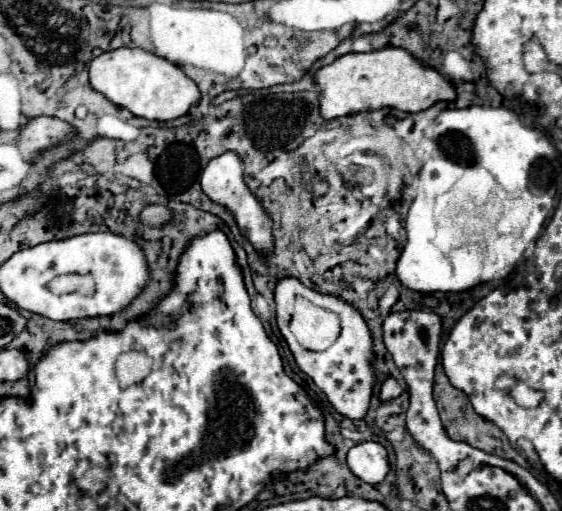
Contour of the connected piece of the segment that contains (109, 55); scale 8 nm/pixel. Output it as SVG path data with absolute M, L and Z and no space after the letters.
M118 48L112 52L102 52L90 64L90 84L112 104L130 110L134 116L156 122L170 122L186 116L188 110L202 98L196 82L188 78L180 66L170 64L168 60L162 60L160 56L142 48Z

